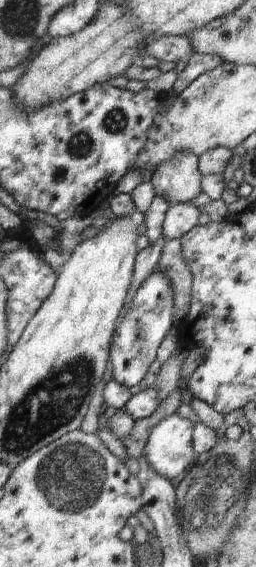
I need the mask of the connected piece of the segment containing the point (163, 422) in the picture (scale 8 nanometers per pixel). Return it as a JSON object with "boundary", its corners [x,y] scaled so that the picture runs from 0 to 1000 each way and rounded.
{"boundary":[[[684,728],[625,741],[586,762],[563,804],[621,838],[691,861],[766,811],[754,794],[758,746]]]}

